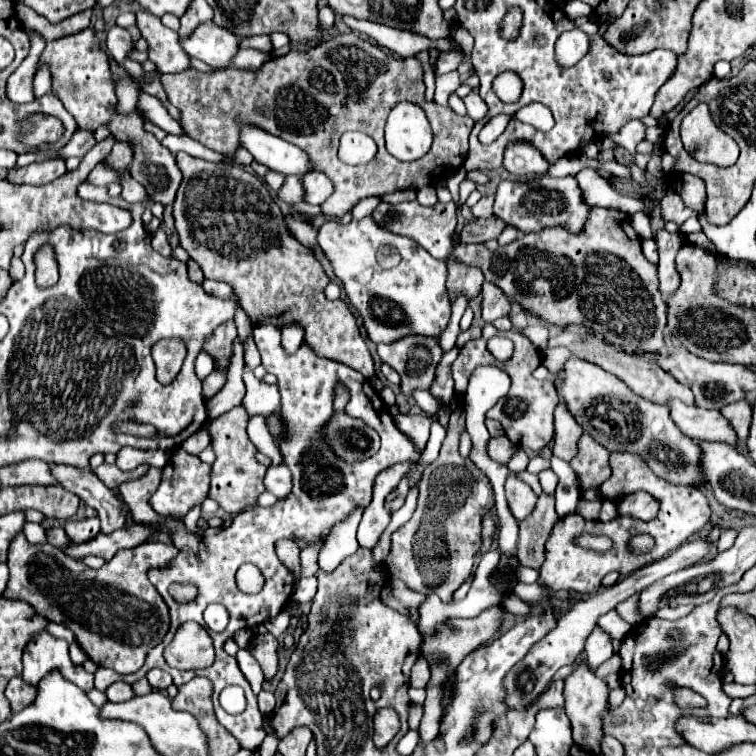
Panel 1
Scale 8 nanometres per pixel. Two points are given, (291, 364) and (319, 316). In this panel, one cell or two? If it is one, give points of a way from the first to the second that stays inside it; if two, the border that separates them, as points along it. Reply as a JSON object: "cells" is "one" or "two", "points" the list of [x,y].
{"cells":"two","points":[[304,342],[308,343],[309,347],[312,347],[312,350],[318,356],[348,365],[371,381]]}

